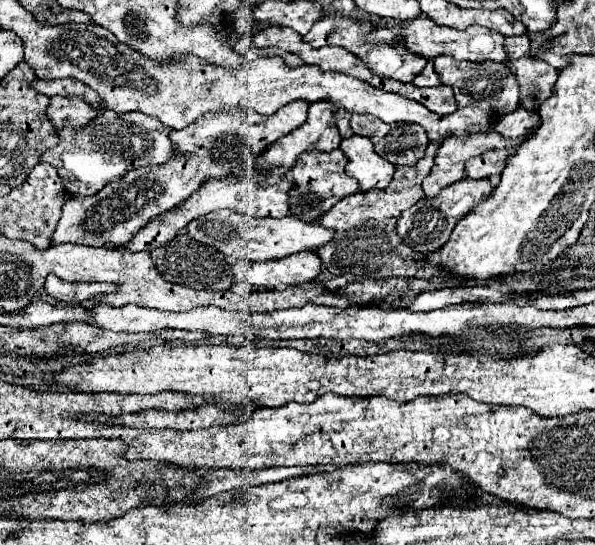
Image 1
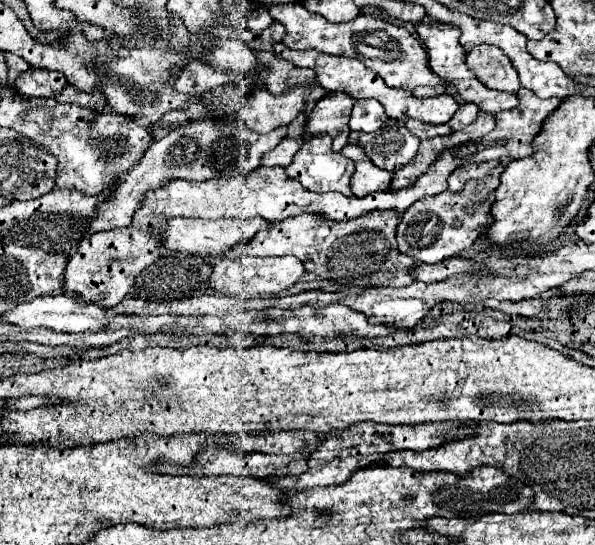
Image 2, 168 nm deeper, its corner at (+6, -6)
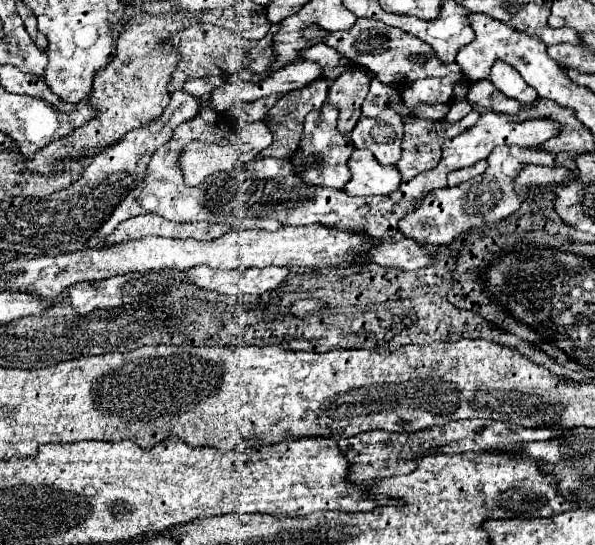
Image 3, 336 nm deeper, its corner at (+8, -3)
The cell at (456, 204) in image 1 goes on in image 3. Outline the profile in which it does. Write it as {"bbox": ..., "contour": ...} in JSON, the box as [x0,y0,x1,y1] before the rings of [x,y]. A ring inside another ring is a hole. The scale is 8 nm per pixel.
{"bbox":[399,147,555,247],"contour":[[[497,147],[489,157],[491,161],[485,173],[473,177],[471,181],[459,183],[455,187],[443,187],[443,189],[435,189],[433,193],[427,193],[417,203],[417,207],[399,221],[399,233],[407,239],[413,239],[419,245],[439,247],[439,245],[449,245],[461,233],[471,231],[475,227],[495,227],[501,221],[505,221],[511,213],[515,213],[523,203],[523,197],[519,197],[513,191],[513,179],[519,175],[521,167],[525,163],[553,167],[555,163],[555,155],[545,153],[537,147],[529,147],[529,149]]]}

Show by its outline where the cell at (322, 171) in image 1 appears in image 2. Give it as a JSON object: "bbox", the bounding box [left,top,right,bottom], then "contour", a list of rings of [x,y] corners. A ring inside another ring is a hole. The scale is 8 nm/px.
{"bbox":[285,134,353,196],"contour":[[[319,134],[319,136],[309,138],[299,148],[299,152],[293,158],[293,162],[285,168],[287,176],[293,178],[293,180],[297,180],[303,188],[316,193],[339,191],[345,196],[351,196],[352,192],[349,190],[349,180],[353,176],[353,162],[347,160],[345,156],[341,156],[341,154],[335,154],[331,150],[331,142],[333,142],[333,138],[329,134]]]}

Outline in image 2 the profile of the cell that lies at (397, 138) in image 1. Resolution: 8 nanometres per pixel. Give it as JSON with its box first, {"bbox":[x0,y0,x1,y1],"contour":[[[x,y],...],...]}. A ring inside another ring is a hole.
{"bbox":[349,126,419,172],"contour":[[[383,126],[373,134],[351,132],[349,144],[361,146],[373,164],[389,172],[397,172],[409,164],[419,148],[419,140],[407,128],[403,132],[397,126]]]}

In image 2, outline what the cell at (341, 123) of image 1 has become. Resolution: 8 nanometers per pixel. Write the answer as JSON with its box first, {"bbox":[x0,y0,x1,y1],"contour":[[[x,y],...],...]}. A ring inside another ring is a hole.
{"bbox":[349,100,387,132],"contour":[[[355,100],[349,126],[351,130],[375,132],[387,122],[387,114],[377,100]]]}

